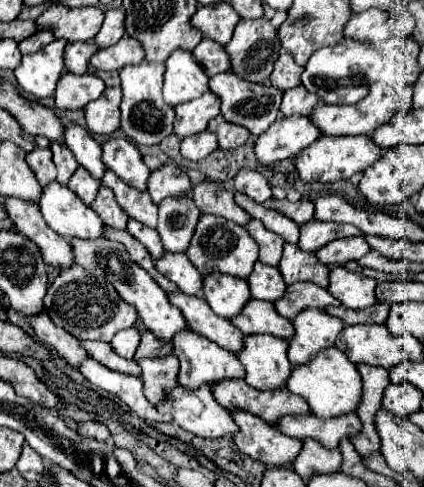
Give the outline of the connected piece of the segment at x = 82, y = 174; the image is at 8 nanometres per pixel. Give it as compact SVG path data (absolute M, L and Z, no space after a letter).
M78 167L78 169L74 171L74 175L70 177L70 181L68 181L68 187L70 187L86 205L90 205L90 203L94 201L96 193L98 193L100 183L98 183L84 167Z

